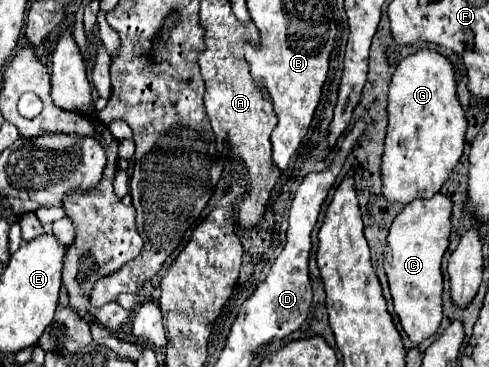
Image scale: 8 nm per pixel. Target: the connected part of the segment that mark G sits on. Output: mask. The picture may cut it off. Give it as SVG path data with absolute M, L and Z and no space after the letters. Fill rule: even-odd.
M418 50L404 58L388 88L388 132L382 154L382 194L390 204L406 206L414 198L432 198L458 164L464 150L466 116L456 98L454 66L436 50Z

